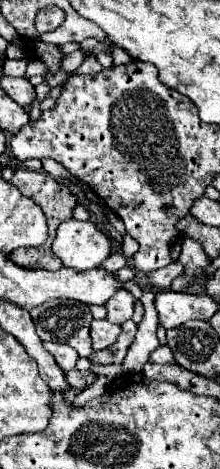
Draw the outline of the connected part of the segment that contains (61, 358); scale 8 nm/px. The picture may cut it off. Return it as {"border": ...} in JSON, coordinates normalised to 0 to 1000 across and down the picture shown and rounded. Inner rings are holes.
{"border":[[[195,727],[195,740],[250,761],[259,778],[277,778],[277,787],[323,791],[359,765],[350,748],[295,731],[232,731],[232,727]]]}

